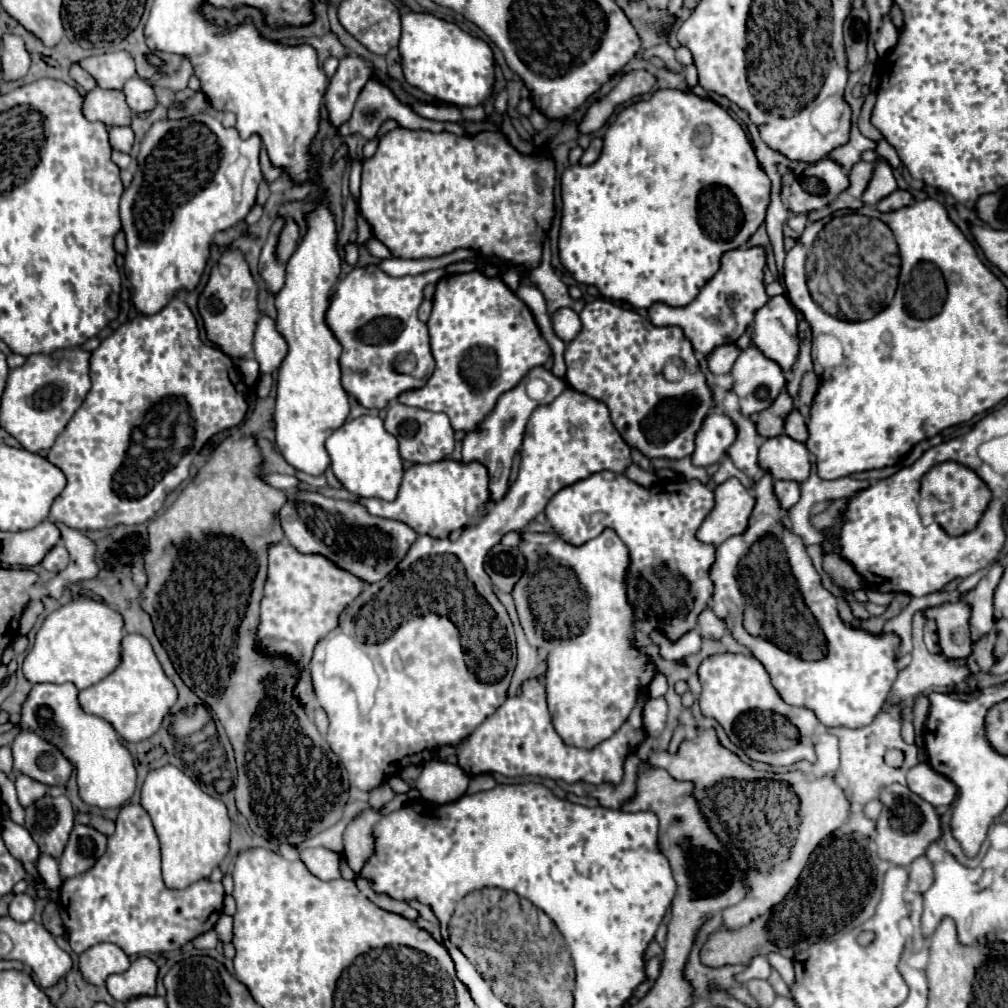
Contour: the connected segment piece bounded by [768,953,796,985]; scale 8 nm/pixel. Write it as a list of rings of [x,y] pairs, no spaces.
[[[770,953],[770,955],[768,955],[768,961],[770,961],[770,965],[772,965],[780,975],[782,975],[782,979],[786,981],[786,985],[796,983],[794,967],[792,967],[792,959],[782,957],[782,955],[778,955],[778,953]]]

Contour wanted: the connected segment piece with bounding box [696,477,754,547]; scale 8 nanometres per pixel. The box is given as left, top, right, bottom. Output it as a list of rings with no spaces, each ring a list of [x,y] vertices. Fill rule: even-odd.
[[[738,479],[714,487],[714,509],[700,525],[696,537],[702,543],[718,547],[732,535],[740,535],[748,527],[748,515],[754,507],[754,491],[746,489]]]

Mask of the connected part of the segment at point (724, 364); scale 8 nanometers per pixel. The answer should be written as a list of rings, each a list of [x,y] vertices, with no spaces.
[[[720,345],[720,347],[716,347],[716,351],[712,351],[712,355],[708,355],[708,369],[714,375],[730,373],[738,353],[740,351],[736,349],[736,345]]]

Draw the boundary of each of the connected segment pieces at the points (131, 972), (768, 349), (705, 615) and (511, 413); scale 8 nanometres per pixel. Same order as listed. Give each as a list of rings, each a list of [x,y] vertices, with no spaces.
[[[138,957],[132,961],[128,971],[110,975],[106,979],[106,987],[116,1001],[124,1003],[138,995],[154,995],[156,977],[158,977],[158,965],[148,957]]]
[[[784,295],[768,299],[752,321],[752,343],[788,373],[798,357],[798,319]]]
[[[706,607],[706,609],[700,613],[698,629],[700,629],[700,635],[702,635],[702,637],[708,637],[708,639],[720,639],[720,637],[726,633],[724,621],[718,619],[710,607]]]
[[[534,367],[528,371],[528,375],[510,391],[502,393],[500,399],[496,401],[496,407],[480,421],[480,425],[470,431],[466,437],[464,437],[464,445],[462,445],[462,459],[468,463],[468,461],[480,461],[488,467],[488,473],[490,473],[490,497],[492,501],[498,501],[504,497],[504,493],[508,491],[508,475],[510,475],[510,467],[512,467],[512,459],[514,459],[514,453],[520,449],[522,445],[522,437],[524,437],[524,429],[526,429],[526,423],[532,415],[532,411],[540,405],[538,401],[532,401],[528,395],[526,395],[526,383],[530,379],[544,379],[548,383],[548,399],[546,403],[550,403],[552,399],[556,399],[564,389],[566,389],[566,381],[560,381],[558,377],[554,377],[550,371],[546,371],[544,367]]]

